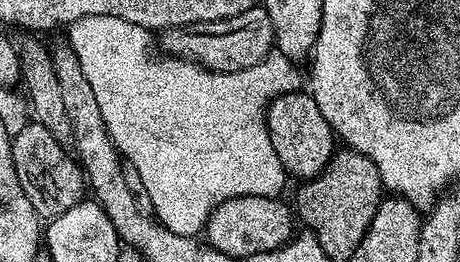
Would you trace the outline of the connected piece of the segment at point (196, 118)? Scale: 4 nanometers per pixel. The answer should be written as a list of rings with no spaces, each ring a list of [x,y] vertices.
[[[106,16],[79,18],[79,22],[68,25],[68,32],[68,51],[75,54],[75,58],[85,75],[85,81],[94,91],[95,102],[99,104],[99,114],[103,120],[103,126],[122,161],[130,169],[133,167],[137,171],[137,176],[141,179],[142,186],[145,187],[145,196],[149,199],[150,206],[153,207],[153,210],[151,209],[152,215],[164,228],[180,236],[196,237],[202,231],[209,215],[215,210],[215,206],[227,202],[227,198],[239,198],[240,196],[272,196],[277,198],[282,195],[281,191],[285,188],[287,173],[275,154],[275,148],[271,146],[269,131],[265,126],[265,110],[277,96],[291,94],[302,87],[303,76],[302,73],[301,76],[297,73],[298,65],[294,61],[288,60],[281,52],[274,50],[263,58],[263,62],[255,62],[255,66],[247,66],[247,70],[213,72],[210,68],[203,68],[188,58],[178,58],[173,54],[156,54],[157,56],[153,56],[155,40],[149,29],[143,26],[135,26],[135,22],[123,22],[123,18],[107,18]]]

